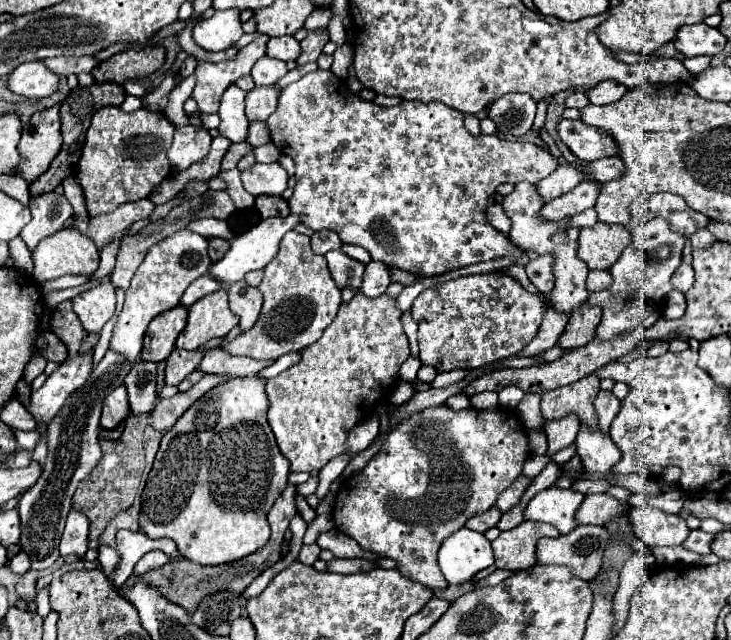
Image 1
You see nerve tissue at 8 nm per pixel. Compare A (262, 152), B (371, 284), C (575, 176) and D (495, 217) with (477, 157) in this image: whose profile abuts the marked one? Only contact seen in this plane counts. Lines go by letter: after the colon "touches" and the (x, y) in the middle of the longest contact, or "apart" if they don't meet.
A: touches (275, 147)
B: touches (380, 262)
C: touches (548, 174)
D: touches (493, 225)

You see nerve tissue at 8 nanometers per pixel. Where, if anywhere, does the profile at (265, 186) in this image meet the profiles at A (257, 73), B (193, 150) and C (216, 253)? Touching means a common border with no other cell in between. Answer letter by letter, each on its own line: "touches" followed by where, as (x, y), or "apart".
A: apart
B: apart
C: apart

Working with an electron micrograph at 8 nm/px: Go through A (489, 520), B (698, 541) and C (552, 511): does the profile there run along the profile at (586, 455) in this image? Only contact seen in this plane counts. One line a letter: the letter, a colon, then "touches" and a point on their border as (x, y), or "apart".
A: apart
B: apart
C: apart

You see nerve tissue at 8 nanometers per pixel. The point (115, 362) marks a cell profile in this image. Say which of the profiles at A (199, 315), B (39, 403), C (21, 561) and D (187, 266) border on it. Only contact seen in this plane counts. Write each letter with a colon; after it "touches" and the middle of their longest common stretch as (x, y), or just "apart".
A: apart
B: touches (69, 397)
C: touches (28, 557)
D: touches (121, 354)

